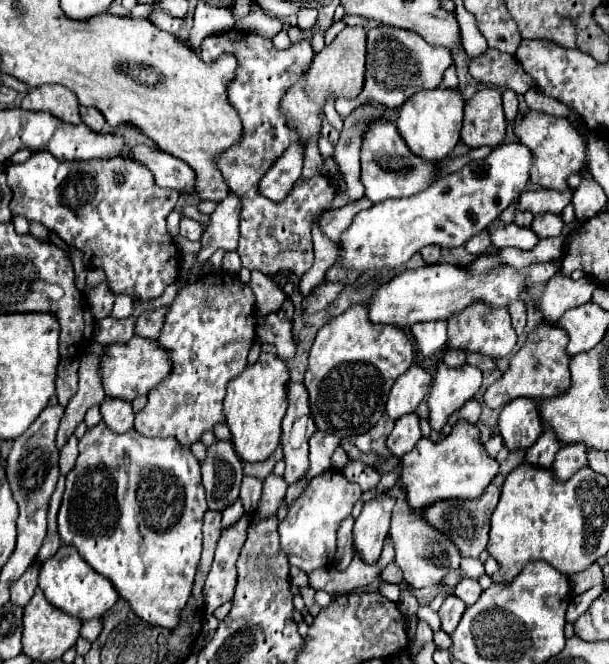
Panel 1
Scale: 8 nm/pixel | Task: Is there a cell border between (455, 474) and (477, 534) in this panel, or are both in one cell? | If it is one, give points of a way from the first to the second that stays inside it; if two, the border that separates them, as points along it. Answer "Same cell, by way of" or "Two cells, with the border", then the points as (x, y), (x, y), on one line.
Two cells, with the border (422, 512), (436, 504), (436, 502), (444, 500), (477, 499), (477, 497), (484, 494), (485, 489), (492, 483)

